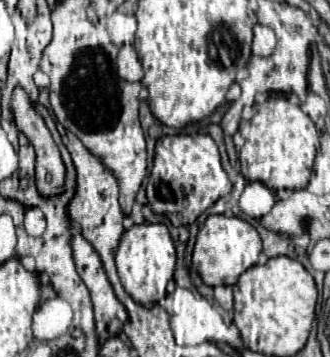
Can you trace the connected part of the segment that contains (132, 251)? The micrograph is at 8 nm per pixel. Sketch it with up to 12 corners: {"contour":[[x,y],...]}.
{"contour":[[163,223],[125,229],[115,261],[139,303],[159,301],[175,271]]}

